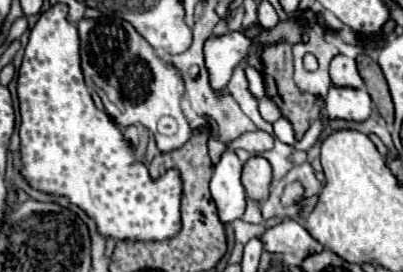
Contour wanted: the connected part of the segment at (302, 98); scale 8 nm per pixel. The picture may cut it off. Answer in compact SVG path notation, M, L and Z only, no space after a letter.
M277 41L277 43L271 43L271 45L263 45L259 57L261 57L261 63L263 63L263 79L265 79L267 97L271 97L277 103L277 107L281 109L283 117L287 117L291 121L293 131L295 131L295 139L301 141L301 137L305 135L309 125L319 117L325 101L317 95L305 93L305 91L295 87L295 83L293 83L293 57L291 57L291 45L289 43Z

